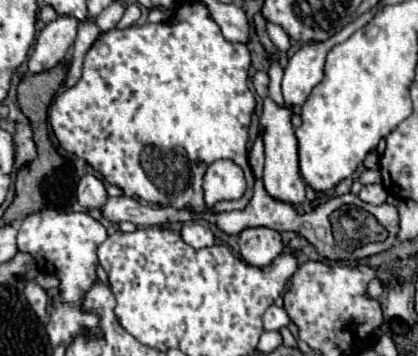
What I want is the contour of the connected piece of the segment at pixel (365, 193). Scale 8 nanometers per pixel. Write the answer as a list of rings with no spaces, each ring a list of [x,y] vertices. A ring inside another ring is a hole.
[[[364,185],[364,187],[360,189],[358,197],[360,197],[362,201],[366,201],[366,203],[382,205],[382,203],[386,203],[388,193],[386,193],[386,189],[384,189],[382,185]]]

